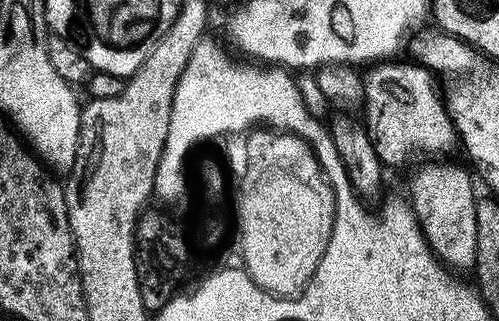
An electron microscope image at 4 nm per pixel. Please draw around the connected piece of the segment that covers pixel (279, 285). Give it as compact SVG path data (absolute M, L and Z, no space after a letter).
M252 136L248 152L250 166L240 200L248 268L264 288L296 292L308 280L308 272L316 268L316 260L328 244L328 228L334 223L334 194L320 184L308 148L296 144L296 140L277 142L272 136Z

